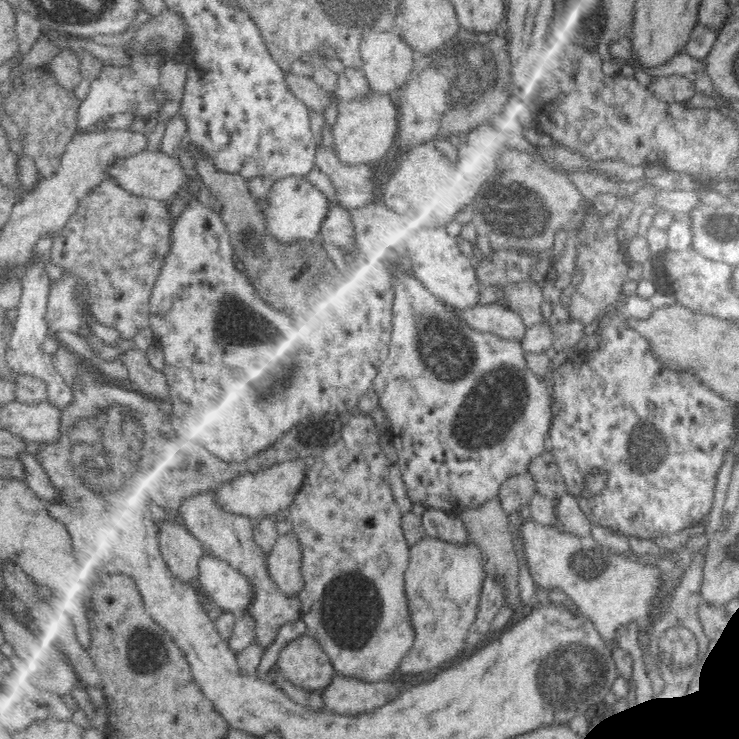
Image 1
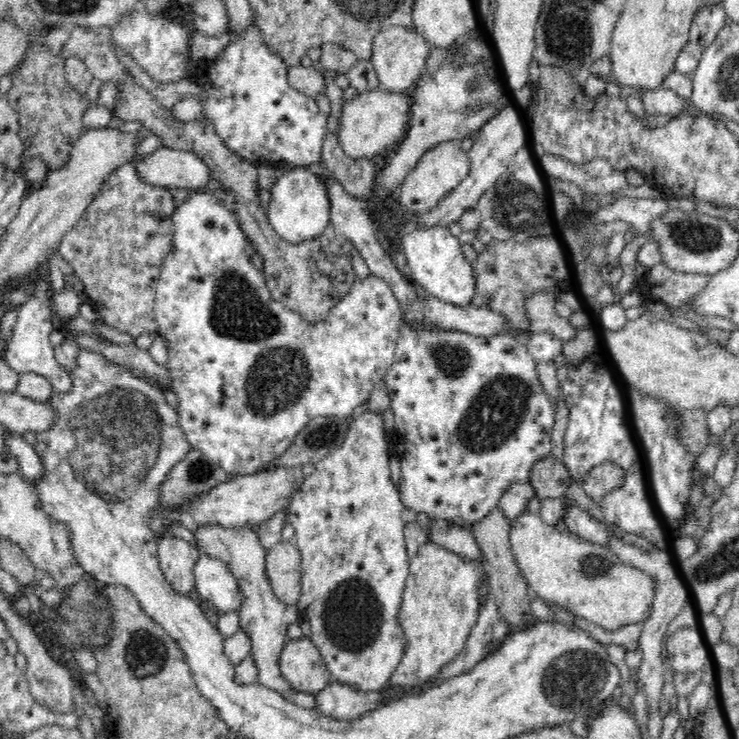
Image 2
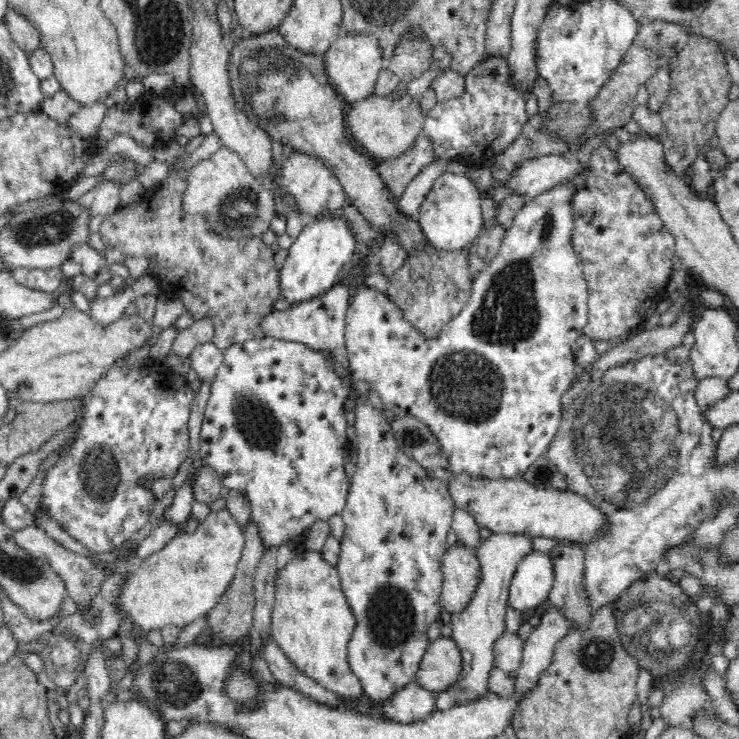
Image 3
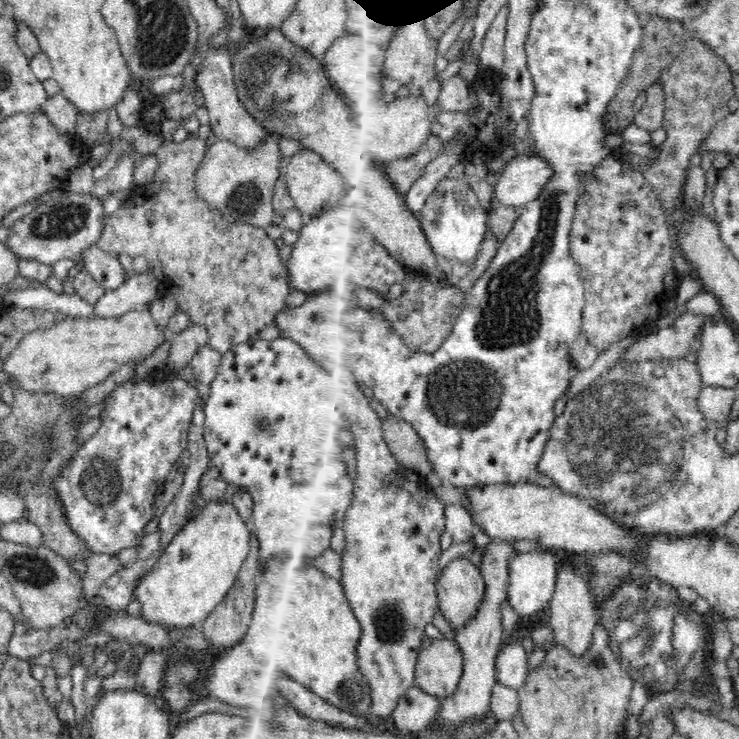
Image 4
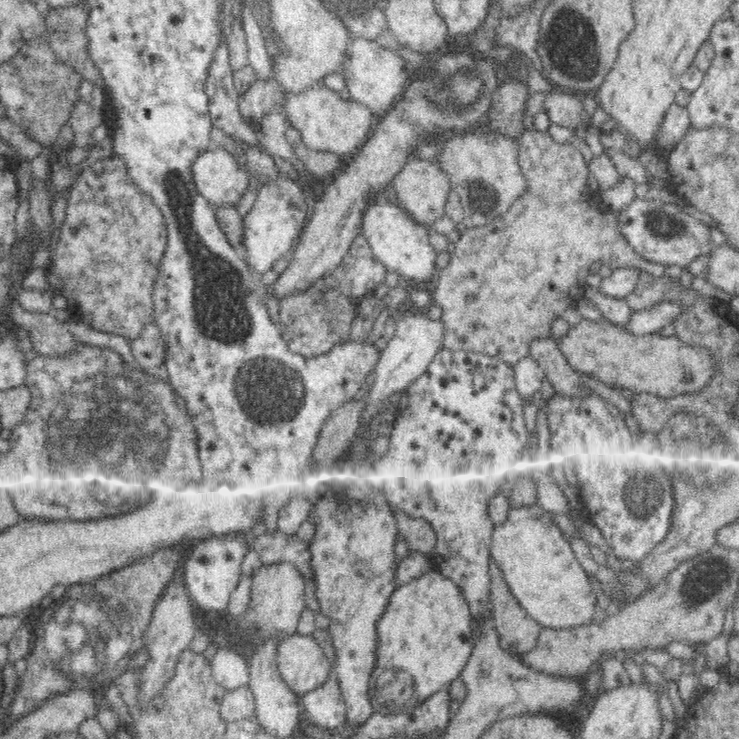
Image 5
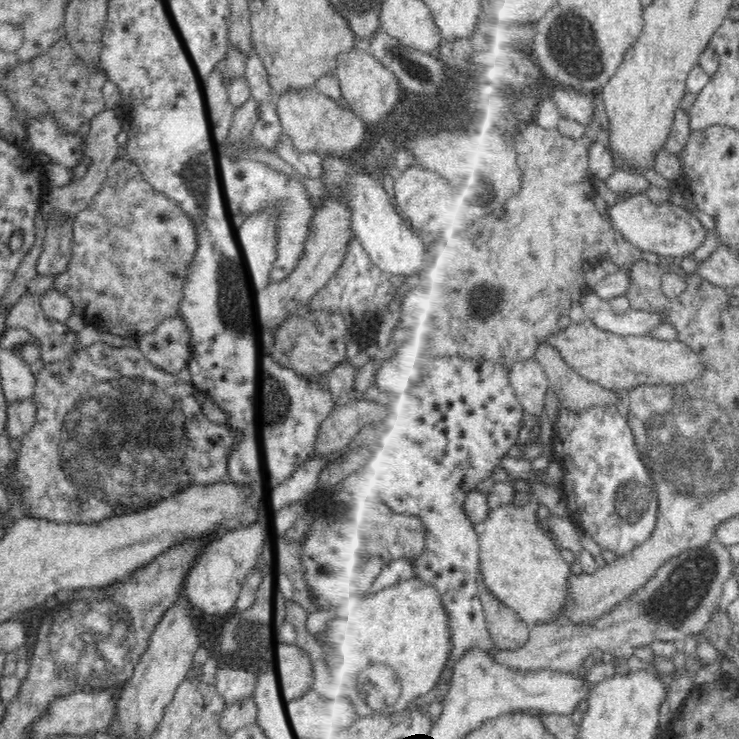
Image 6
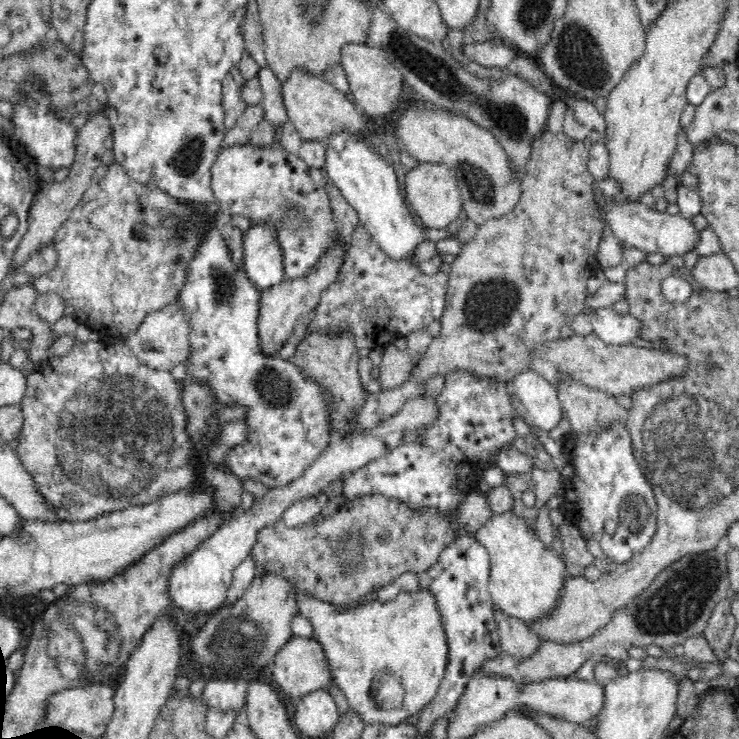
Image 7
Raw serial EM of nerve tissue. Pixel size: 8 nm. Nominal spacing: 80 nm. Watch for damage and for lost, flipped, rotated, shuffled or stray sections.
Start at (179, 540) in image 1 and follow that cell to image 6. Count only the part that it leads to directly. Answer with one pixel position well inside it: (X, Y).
(162, 669)

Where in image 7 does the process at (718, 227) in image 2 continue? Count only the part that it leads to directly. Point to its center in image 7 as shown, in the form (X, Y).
(639, 226)

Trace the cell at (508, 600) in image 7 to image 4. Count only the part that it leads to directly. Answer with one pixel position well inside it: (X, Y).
(197, 569)

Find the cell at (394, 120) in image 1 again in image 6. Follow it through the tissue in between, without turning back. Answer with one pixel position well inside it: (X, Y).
(317, 125)

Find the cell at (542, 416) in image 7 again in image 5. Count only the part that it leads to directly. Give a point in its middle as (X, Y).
(529, 374)

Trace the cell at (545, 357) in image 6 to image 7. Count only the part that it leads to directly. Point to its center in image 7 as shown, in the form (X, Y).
(588, 410)

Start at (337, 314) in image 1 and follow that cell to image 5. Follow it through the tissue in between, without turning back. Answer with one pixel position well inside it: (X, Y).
(258, 408)

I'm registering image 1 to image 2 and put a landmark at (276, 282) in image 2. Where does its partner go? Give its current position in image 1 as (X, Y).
(266, 289)

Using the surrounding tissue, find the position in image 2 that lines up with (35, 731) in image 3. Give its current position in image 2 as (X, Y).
(716, 727)

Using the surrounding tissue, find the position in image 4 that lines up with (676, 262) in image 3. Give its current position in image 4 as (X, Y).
(675, 267)

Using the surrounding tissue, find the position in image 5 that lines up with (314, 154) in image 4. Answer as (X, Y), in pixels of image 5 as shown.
(419, 159)

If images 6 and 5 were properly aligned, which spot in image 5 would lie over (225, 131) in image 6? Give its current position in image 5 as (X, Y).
(232, 124)

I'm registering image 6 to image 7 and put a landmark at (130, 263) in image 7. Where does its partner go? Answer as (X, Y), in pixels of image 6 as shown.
(142, 266)

